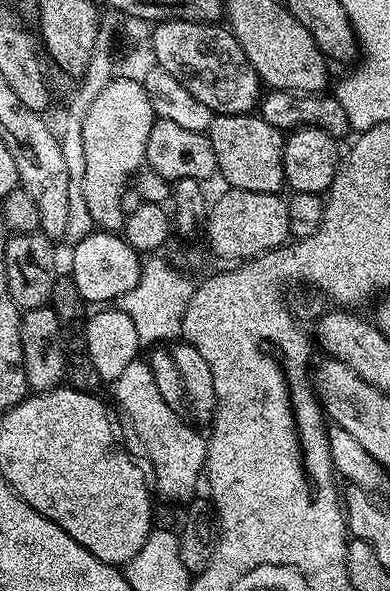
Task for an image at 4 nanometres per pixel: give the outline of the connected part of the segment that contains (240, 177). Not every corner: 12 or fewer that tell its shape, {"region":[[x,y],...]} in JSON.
{"region":[[257,114],[208,133],[229,187],[281,193],[284,133]]}

